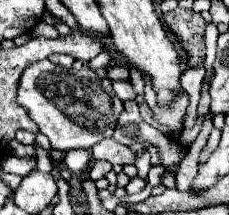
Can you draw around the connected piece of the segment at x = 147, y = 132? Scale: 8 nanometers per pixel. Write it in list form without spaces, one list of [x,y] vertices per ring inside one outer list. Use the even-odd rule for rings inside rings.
[[[135,100],[125,102],[125,110],[119,116],[117,122],[119,128],[115,128],[113,138],[125,146],[133,146],[133,144],[143,144],[143,142],[151,142],[161,150],[161,166],[165,170],[169,170],[171,166],[177,166],[183,158],[183,144],[181,142],[171,142],[171,138],[161,136],[155,128],[151,128],[147,122],[143,122],[141,114],[139,114],[139,106]]]

